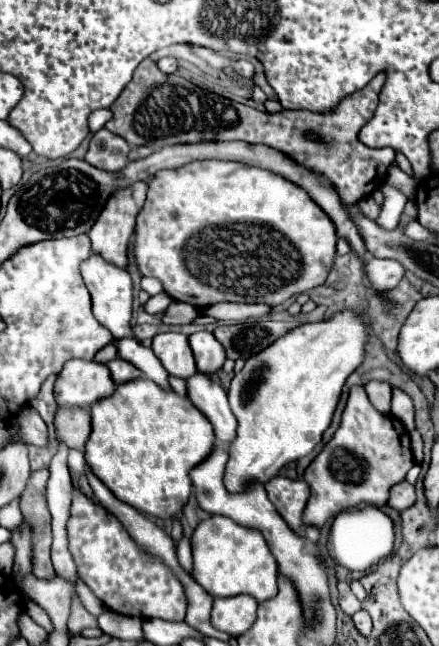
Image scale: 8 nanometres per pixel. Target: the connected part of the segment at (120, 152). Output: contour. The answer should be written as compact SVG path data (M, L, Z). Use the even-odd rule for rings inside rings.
M101 129L93 135L85 161L105 171L121 171L127 165L129 151L129 143L123 137Z

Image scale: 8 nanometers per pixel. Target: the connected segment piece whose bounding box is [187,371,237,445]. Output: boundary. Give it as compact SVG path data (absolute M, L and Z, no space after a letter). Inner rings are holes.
M195 373L187 379L187 395L191 403L207 415L207 419L213 423L215 437L221 445L229 445L235 437L237 419L233 417L229 403L227 403L227 391L213 383L205 373Z

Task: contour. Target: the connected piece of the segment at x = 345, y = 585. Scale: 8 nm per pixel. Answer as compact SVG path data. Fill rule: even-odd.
M339 581L339 607L347 615L353 615L361 609L361 601L353 595L353 591L349 587L349 581Z

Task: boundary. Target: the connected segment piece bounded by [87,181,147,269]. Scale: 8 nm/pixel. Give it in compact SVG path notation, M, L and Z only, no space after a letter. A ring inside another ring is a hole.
M137 181L135 185L129 185L127 189L115 191L109 197L109 201L105 203L105 209L101 211L101 217L97 219L97 223L87 233L91 239L91 249L95 253L101 253L101 257L105 257L107 261L111 261L113 265L117 265L121 269L127 267L127 245L129 245L129 237L133 235L133 229L135 229L135 217L145 203L145 193L147 193L147 183L143 183L143 181Z

